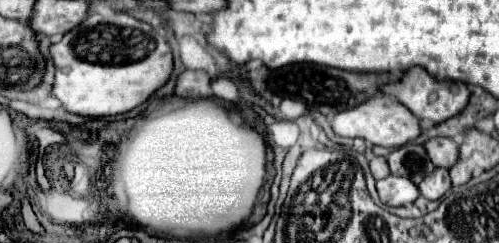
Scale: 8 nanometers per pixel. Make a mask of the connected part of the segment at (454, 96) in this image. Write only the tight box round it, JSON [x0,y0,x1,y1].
[383,68,469,124]

